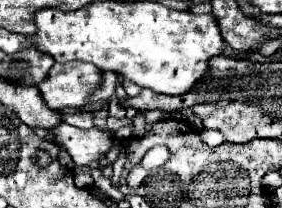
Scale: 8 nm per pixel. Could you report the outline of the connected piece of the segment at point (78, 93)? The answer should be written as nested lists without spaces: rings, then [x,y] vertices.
[[[54,63],[48,77],[36,87],[52,111],[62,111],[82,107],[100,81],[102,75],[92,63]]]

